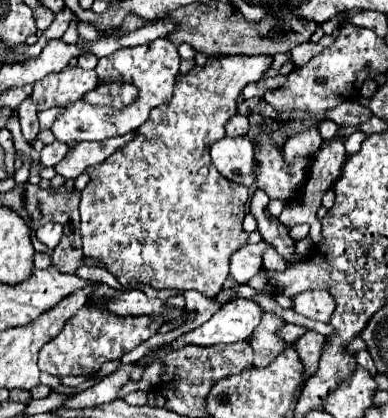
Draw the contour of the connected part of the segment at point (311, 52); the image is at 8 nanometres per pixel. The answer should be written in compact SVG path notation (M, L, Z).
M336 29L332 35L324 35L318 43L310 43L310 41L308 41L308 43L302 43L302 45L294 47L294 51L292 51L292 55L290 55L290 61L294 63L294 67L306 65L314 55L318 55L318 53L324 51L324 49L328 49L328 45L332 45L336 37L338 37L338 29Z

